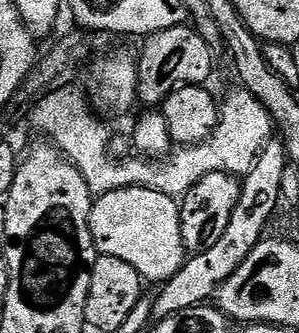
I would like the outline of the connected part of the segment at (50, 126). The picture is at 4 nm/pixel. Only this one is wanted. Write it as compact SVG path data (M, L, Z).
M240 87L226 101L220 102L221 120L215 127L215 131L208 141L196 147L177 147L172 150L170 156L164 158L163 163L150 163L145 159L137 161L125 161L120 165L115 158L109 157L109 129L101 125L97 117L93 117L94 106L81 93L76 93L76 88L65 88L61 92L52 92L45 98L37 102L36 109L33 110L31 121L37 124L37 129L41 133L53 133L52 140L59 143L59 148L72 165L76 165L77 170L85 175L85 181L90 189L94 191L108 191L110 189L125 189L129 185L142 185L148 189L159 189L164 191L168 197L180 199L185 196L187 190L195 187L199 179L203 179L205 173L232 173L234 175L246 175L252 171L254 158L259 156L262 144L271 137L271 122L269 112L251 95L247 90Z

